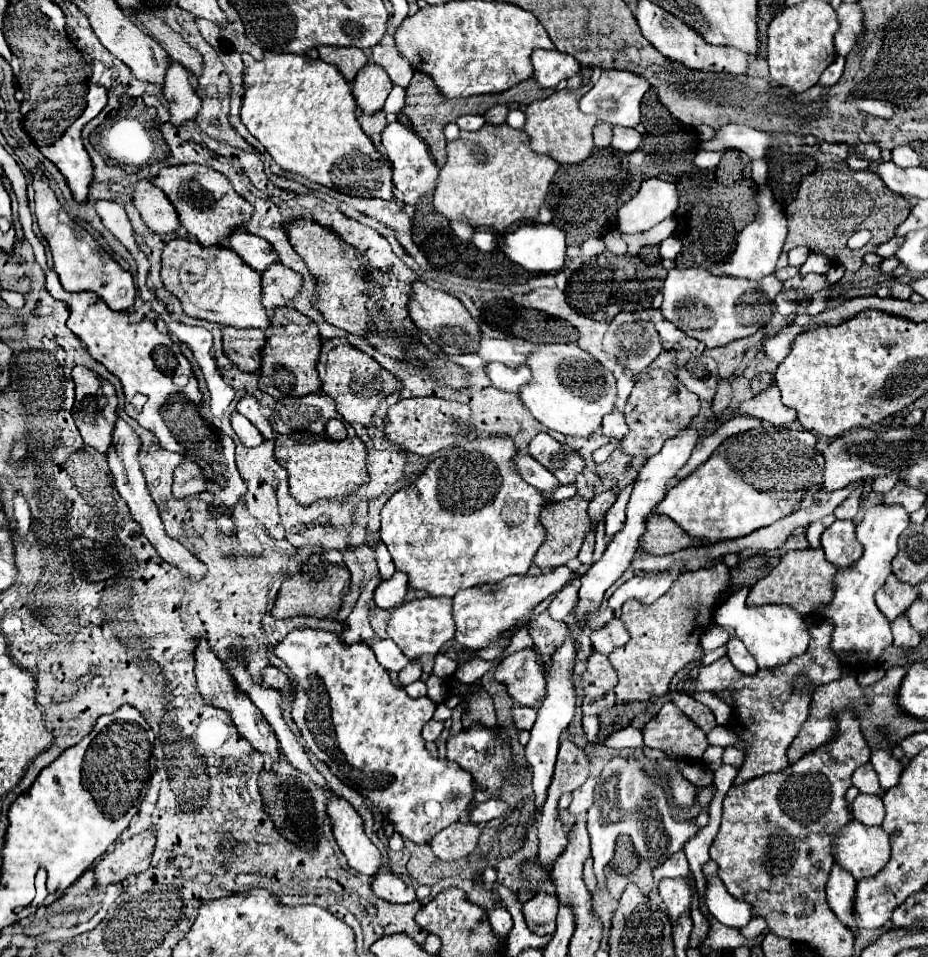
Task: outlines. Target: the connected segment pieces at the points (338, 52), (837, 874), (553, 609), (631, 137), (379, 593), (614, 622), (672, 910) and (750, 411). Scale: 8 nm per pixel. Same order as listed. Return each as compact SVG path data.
M318 46L316 50L318 50L320 58L328 64L334 64L348 82L352 82L352 78L358 74L358 70L368 62L366 54L354 46L344 46L344 48Z
M834 864L830 878L826 882L826 894L828 894L828 904L838 914L838 920L846 924L852 932L858 932L856 928L856 916L854 916L854 892L856 892L856 880L854 876L844 870L842 866Z
M572 580L570 584L566 584L550 602L548 612L554 620L566 620L568 614L572 612L572 608L576 606L576 598L578 598L578 586L580 580Z
M614 126L612 128L614 136L612 136L612 148L620 150L620 152L634 152L640 148L642 144L642 136L634 130L634 128L624 128L624 126Z
M394 572L392 578L388 580L382 580L374 592L374 602L378 608L384 608L384 610L392 610L396 608L398 604L402 604L404 596L406 596L406 590L408 590L408 578L404 572Z
M612 618L610 624L606 624L604 628L600 630L594 630L590 634L590 640L592 640L592 646L596 652L608 656L610 652L614 652L616 648L624 646L628 642L630 634L628 630L622 626L622 620L620 618Z
M662 878L660 880L660 898L666 904L670 918L676 922L684 912L690 910L692 890L684 878Z
M776 386L768 388L766 392L762 392L760 396L744 402L740 406L740 410L748 416L756 416L760 420L766 420L766 422L772 422L774 426L782 426L782 424L788 424L792 420L796 420L796 412L786 408L782 402L780 402L780 390Z

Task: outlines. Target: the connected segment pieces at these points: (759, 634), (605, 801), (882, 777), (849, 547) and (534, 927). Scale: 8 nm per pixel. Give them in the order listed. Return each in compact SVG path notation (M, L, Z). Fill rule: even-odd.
M742 590L732 594L726 604L722 604L716 614L714 614L714 622L720 624L728 624L736 630L736 636L744 642L744 646L748 648L748 652L754 656L756 664L760 668L770 668L770 666L778 666L778 664L786 664L790 658L800 656L806 652L810 634L808 634L808 626L806 626L806 618L800 616L798 612L794 612L790 606L760 606L760 608L750 608L744 602Z
M612 758L594 788L594 804L588 810L588 834L592 840L592 858L598 886L604 886L604 868L614 856L614 838L620 834L631 835L638 856L646 860L652 868L668 860L674 852L680 852L688 838L698 832L698 826L688 822L676 822L670 812L668 796L660 778L646 774L636 758Z
M874 746L872 756L870 756L870 764L874 766L874 770L878 774L878 780L880 780L880 786L884 790L890 790L898 782L900 772L902 772L902 762L892 758L890 748Z
M836 520L824 534L822 534L822 550L826 552L826 560L832 562L836 568L848 568L858 562L862 556L862 544L856 540L856 526L852 520Z
M538 892L532 900L524 902L524 918L528 928L538 934L554 934L556 930L556 914L558 914L558 898L554 892Z

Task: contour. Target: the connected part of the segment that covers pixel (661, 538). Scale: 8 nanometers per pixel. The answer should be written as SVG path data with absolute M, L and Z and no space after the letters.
M650 514L646 518L646 530L640 538L638 550L652 556L664 556L684 550L688 546L696 546L696 542L688 534L684 534L676 522L658 514Z

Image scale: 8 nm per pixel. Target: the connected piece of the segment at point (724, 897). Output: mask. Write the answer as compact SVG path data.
M710 876L706 878L706 892L704 892L704 902L710 910L710 914L722 922L724 926L732 926L732 928L742 928L750 922L752 916L752 908L746 902L734 900L722 880L718 876Z

